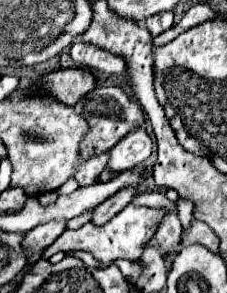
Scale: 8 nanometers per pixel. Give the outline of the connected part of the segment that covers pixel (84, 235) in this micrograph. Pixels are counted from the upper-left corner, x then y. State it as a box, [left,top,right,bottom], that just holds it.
[43,206,165,268]

